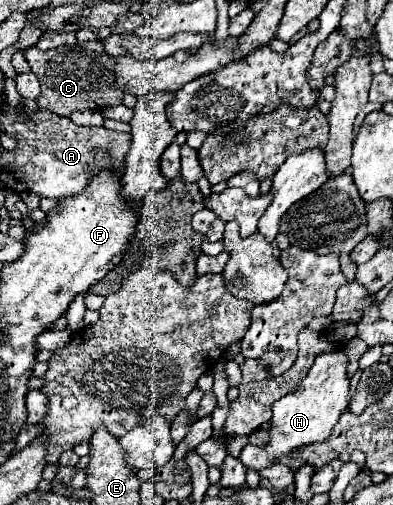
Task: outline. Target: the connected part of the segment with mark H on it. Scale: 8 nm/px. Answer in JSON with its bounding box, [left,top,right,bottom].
[240,351,350,471]

